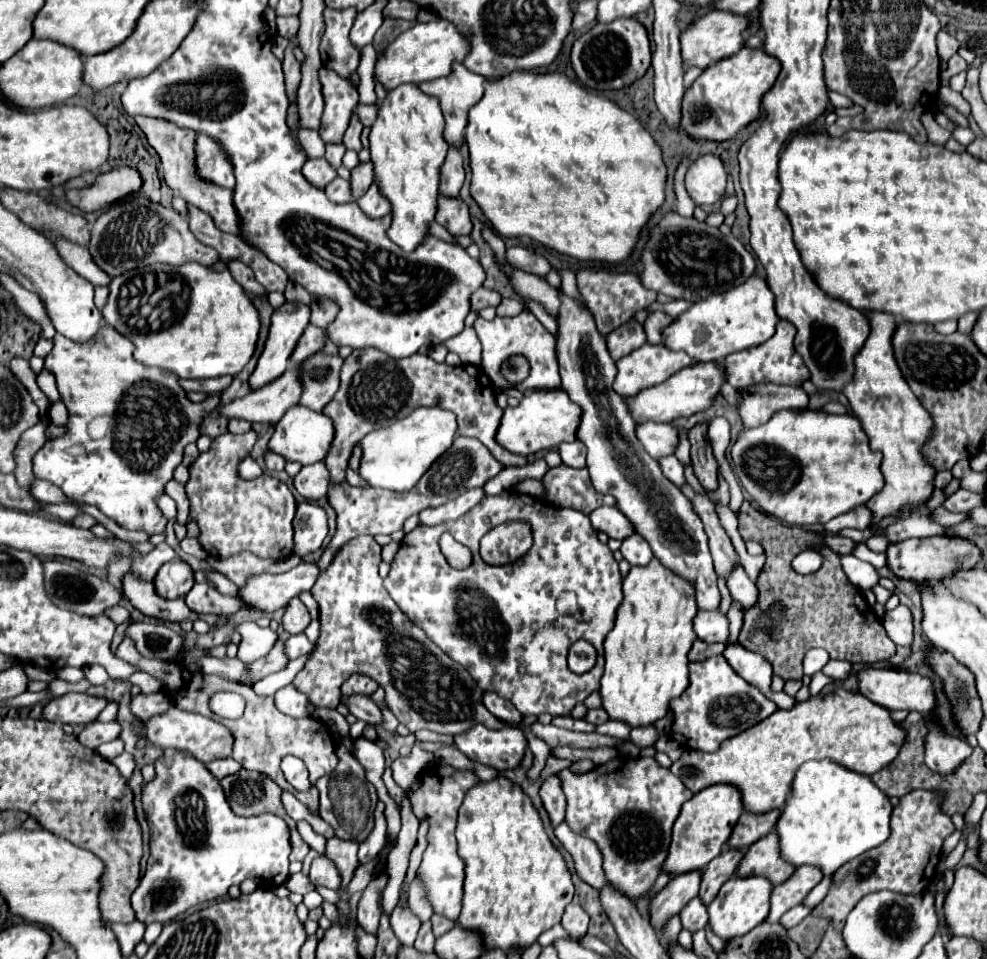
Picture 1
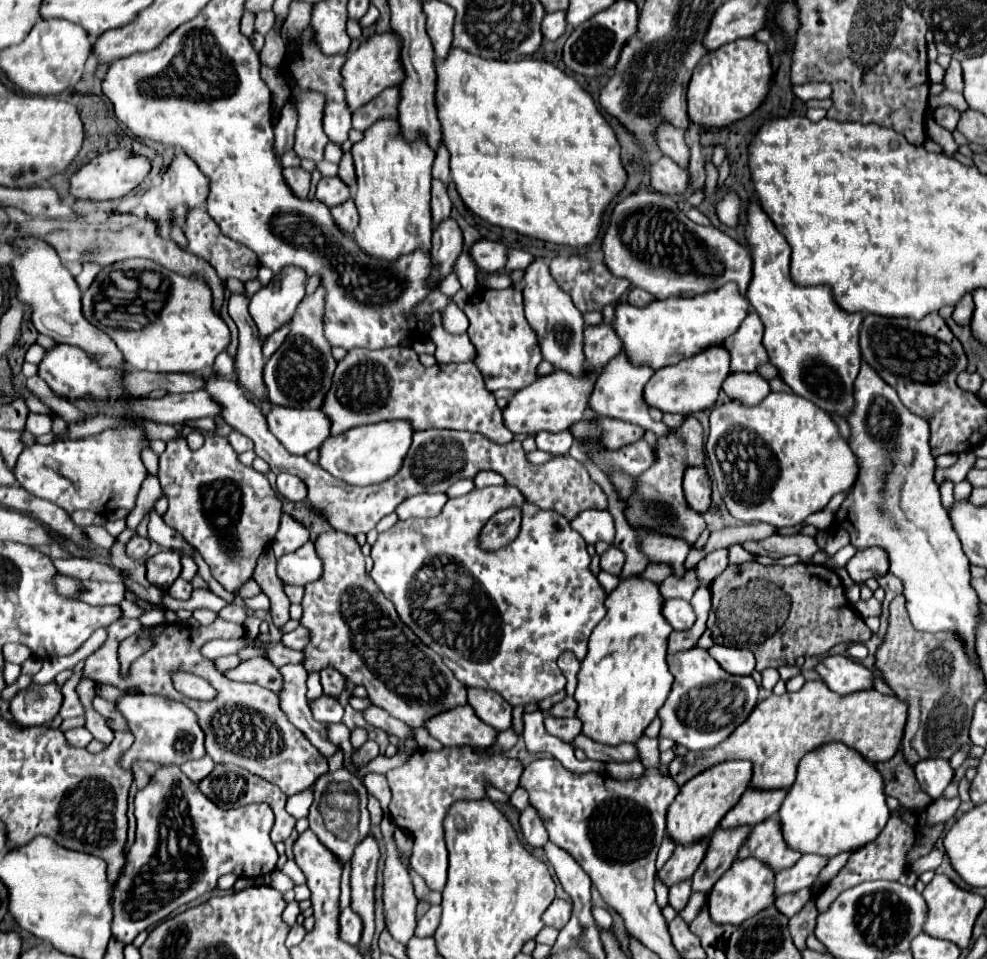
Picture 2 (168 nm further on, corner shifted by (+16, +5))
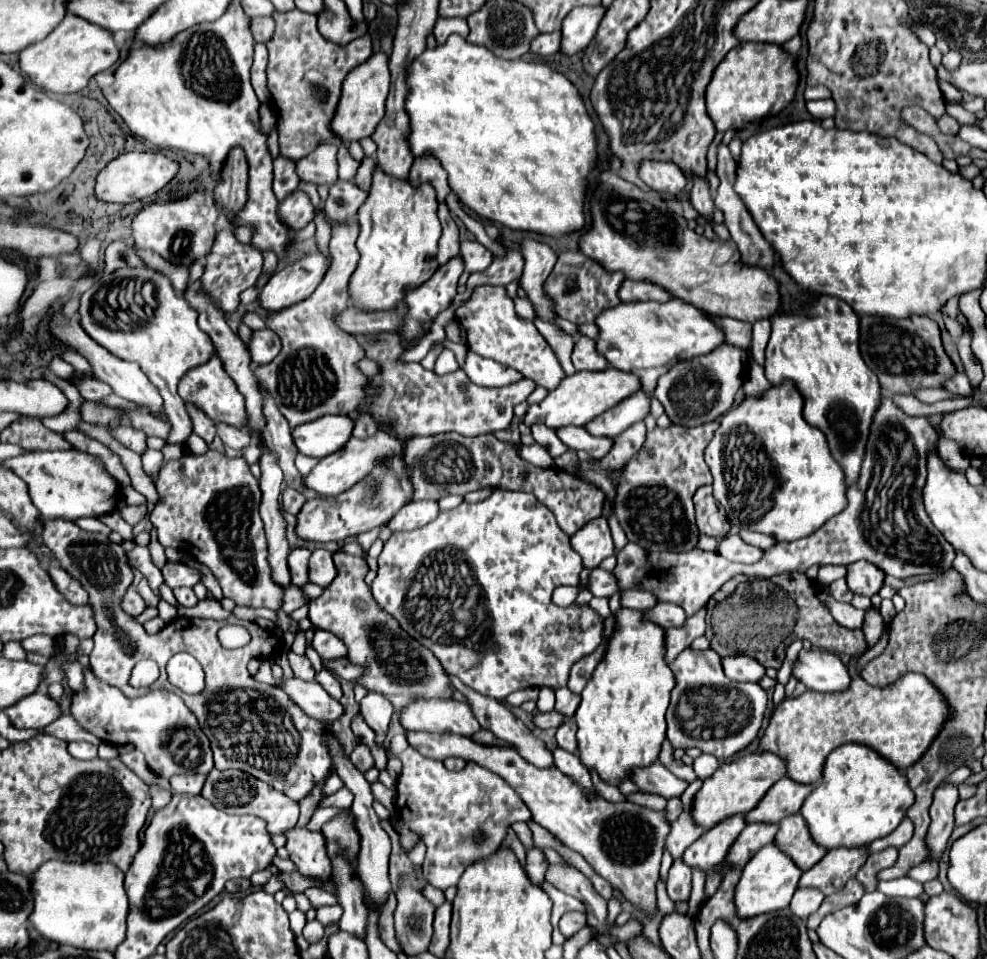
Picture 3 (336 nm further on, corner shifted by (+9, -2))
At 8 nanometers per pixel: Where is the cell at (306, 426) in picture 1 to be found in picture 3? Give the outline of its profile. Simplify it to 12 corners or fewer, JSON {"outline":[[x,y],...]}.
{"outline":[[327,416],[293,428],[305,456],[341,450],[353,432],[349,416]]}

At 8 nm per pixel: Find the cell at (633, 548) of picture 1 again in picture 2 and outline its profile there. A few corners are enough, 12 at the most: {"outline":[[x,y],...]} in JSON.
{"outline":[[612,543],[600,557],[600,567],[620,575],[624,551]]}

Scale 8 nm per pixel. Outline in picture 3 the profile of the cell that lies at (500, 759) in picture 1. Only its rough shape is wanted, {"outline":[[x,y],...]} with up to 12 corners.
{"outline":[[419,698],[399,712],[403,730],[473,736],[471,708]]}

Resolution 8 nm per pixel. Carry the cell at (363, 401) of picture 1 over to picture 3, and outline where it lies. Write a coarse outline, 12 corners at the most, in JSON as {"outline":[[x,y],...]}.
{"outline":[[395,332],[365,342],[381,364],[369,406],[401,440],[505,430],[537,386],[473,384],[399,362]]}

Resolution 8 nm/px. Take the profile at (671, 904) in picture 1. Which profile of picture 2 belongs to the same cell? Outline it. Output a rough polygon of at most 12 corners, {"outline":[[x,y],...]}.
{"outline":[[706,839],[676,847],[658,871],[670,887],[690,879],[706,853]]}

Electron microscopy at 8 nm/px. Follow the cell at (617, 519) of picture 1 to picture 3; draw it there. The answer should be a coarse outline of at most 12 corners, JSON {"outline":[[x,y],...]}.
{"outline":[[605,518],[571,536],[583,568],[597,568],[615,554]]}

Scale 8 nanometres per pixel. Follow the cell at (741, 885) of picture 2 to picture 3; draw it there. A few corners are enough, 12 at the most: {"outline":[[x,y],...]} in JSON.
{"outline":[[773,842],[743,868],[739,916],[787,908],[803,872]]}

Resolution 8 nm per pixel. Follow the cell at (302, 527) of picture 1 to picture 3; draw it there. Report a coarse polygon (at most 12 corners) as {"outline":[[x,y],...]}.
{"outline":[[295,548],[289,554],[291,584],[305,586],[311,552]]}

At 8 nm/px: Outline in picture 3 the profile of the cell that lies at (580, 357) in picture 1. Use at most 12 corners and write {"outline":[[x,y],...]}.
{"outline":[[521,240],[525,258],[521,288],[537,318],[553,322],[543,282],[557,254],[549,244]]}

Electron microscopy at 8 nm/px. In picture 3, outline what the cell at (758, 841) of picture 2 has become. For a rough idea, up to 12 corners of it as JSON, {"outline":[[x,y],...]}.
{"outline":[[801,814],[779,822],[775,844],[801,870],[827,854]]}

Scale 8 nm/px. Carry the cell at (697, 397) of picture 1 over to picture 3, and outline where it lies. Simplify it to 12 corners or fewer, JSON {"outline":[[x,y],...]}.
{"outline":[[723,342],[675,364],[655,396],[689,428],[727,414],[747,356]]}

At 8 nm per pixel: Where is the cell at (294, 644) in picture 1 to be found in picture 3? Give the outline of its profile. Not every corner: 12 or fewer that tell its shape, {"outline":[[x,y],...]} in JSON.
{"outline":[[327,630],[311,644],[325,660],[347,656],[347,646]]}

